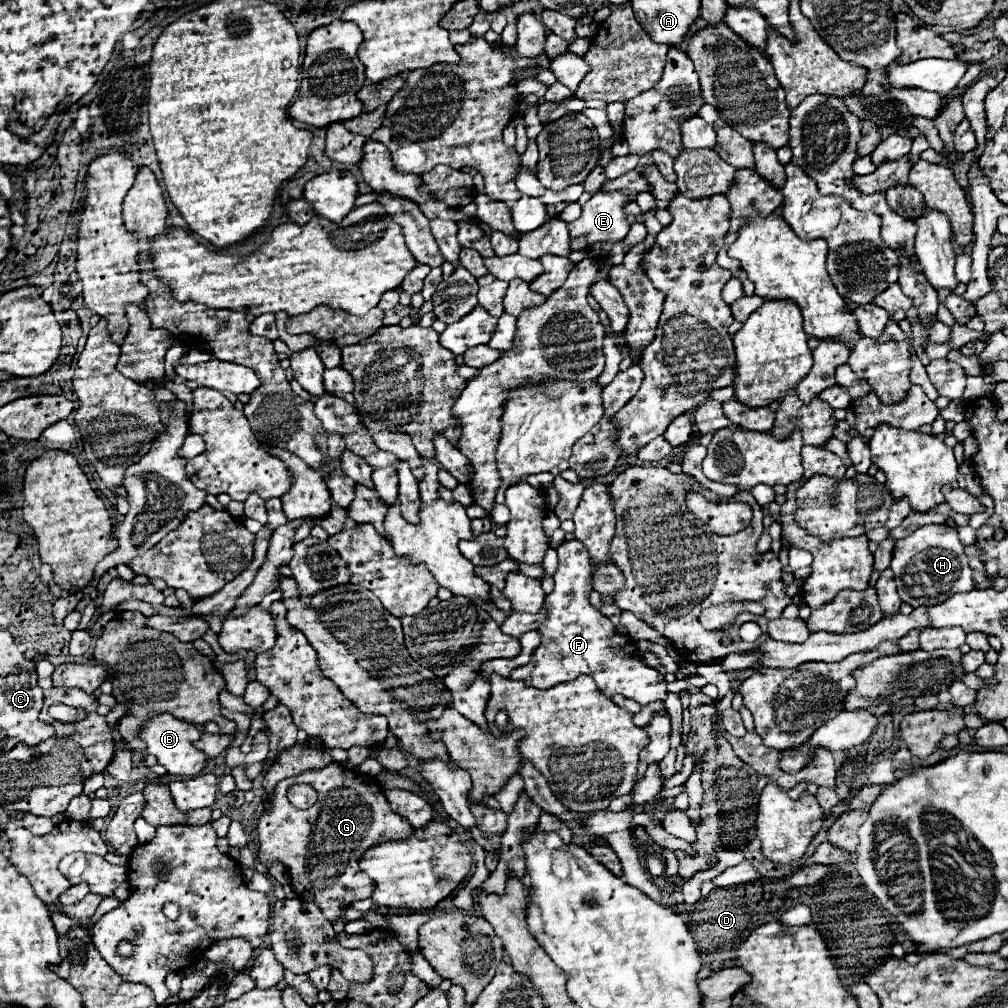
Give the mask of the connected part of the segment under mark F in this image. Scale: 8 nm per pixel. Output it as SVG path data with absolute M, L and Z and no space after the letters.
M571 539L565 541L557 553L559 569L553 575L555 591L545 599L547 623L537 629L541 633L541 645L535 649L535 667L525 683L537 689L549 689L557 683L573 681L579 675L591 675L597 689L607 699L613 699L613 695L623 695L625 699L635 699L639 705L665 701L667 683L663 675L643 663L637 643L631 637L619 635L615 625L595 607L591 607L589 593L593 589L593 563L585 545Z

